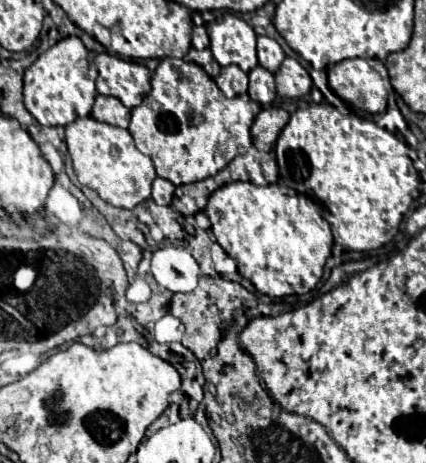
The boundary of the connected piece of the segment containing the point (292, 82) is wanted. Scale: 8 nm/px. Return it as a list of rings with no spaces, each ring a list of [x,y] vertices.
[[[285,57],[279,71],[275,73],[275,81],[277,81],[277,93],[281,97],[291,97],[291,99],[303,97],[305,93],[309,93],[313,85],[309,73],[299,65],[299,61],[291,57]]]

